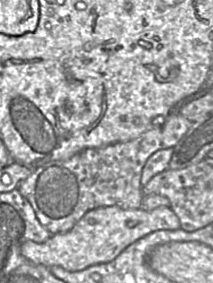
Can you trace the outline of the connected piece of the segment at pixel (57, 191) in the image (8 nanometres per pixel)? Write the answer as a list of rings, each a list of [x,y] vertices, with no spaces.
[[[174,114],[136,139],[88,148],[70,159],[48,162],[23,180],[17,190],[31,204],[40,224],[52,235],[70,230],[88,211],[99,207],[138,209],[145,197],[141,175],[146,161],[158,150],[173,148],[192,123]]]

